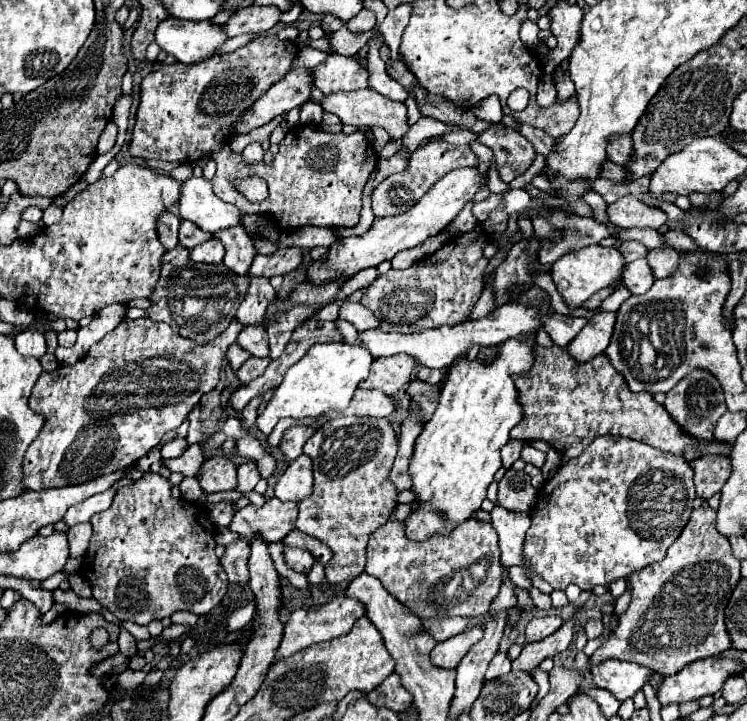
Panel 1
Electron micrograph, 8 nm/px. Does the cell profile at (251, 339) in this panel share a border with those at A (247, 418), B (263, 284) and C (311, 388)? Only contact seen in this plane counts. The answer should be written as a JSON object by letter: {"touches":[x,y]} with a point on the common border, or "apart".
{"A":"apart","B":{"touches":[252,326]},"C":"apart"}

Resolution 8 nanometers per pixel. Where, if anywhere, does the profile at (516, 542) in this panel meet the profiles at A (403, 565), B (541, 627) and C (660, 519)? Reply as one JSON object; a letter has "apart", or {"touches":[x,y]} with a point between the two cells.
{"A":{"touches":[498,543]},"B":"apart","C":{"touches":[525,539]}}

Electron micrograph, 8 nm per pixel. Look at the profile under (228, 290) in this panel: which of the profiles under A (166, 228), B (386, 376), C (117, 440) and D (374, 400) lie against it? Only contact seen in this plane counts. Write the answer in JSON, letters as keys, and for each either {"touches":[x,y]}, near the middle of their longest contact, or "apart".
{"A":{"touches":[171,248]},"B":"apart","C":{"touches":[187,337]},"D":"apart"}

